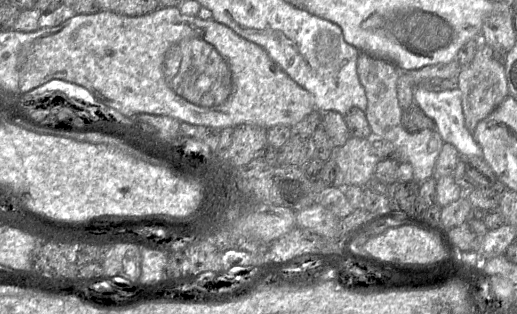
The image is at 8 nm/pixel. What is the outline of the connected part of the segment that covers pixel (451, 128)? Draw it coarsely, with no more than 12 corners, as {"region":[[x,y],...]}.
{"region":[[415,86],[415,104],[461,156],[482,157],[459,88]]}

